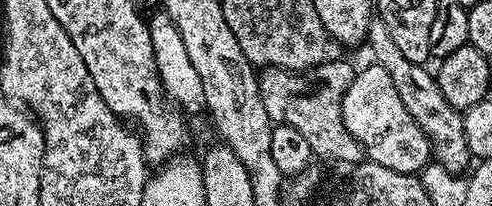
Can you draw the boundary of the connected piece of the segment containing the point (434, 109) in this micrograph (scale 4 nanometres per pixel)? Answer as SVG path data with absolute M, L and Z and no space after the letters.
M372 21L367 33L366 45L371 46L372 52L375 53L374 61L383 66L385 72L389 72L394 86L397 87L397 96L401 96L409 116L413 116L413 120L417 120L421 132L425 132L431 145L432 159L441 168L448 170L450 174L462 175L473 162L469 152L469 144L465 140L463 115L453 108L453 104L449 104L449 100L445 100L439 87L438 77L432 71L430 74L424 63L405 60L405 56L398 50L396 42L393 41L393 36L389 36L389 28L385 28L383 22Z

